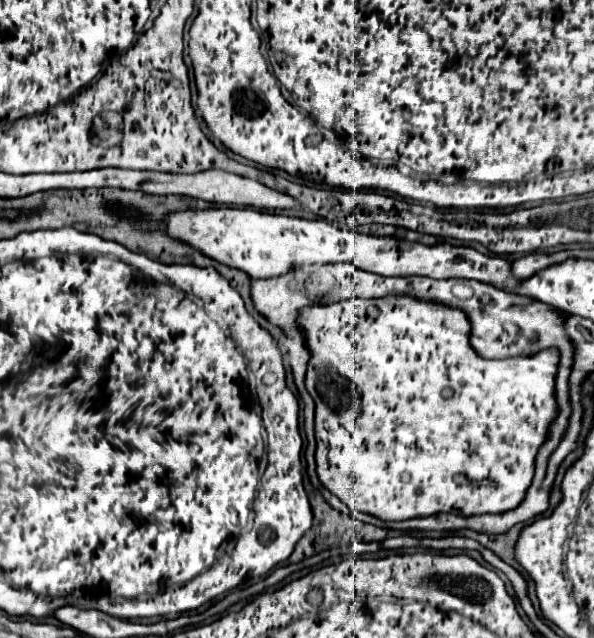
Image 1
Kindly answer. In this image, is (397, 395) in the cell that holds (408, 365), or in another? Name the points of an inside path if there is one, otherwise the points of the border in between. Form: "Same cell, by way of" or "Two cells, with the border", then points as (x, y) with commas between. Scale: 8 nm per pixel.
Same cell, by way of (392, 371)

